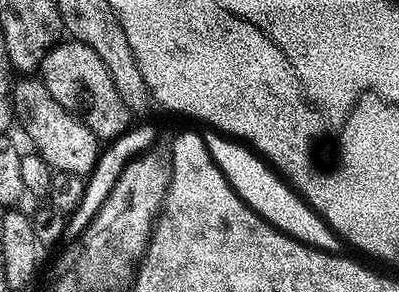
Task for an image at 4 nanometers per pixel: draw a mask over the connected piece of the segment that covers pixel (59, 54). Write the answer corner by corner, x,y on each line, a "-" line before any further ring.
77,41
55,43
42,58
40,78
48,93
52,93
52,97
56,97
56,101
60,101
60,105
64,105
64,109
71,111
80,122
88,125
100,141
117,139
132,126
132,113
128,105
124,105
124,97
116,93
108,65
104,65
88,45

